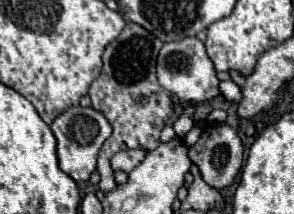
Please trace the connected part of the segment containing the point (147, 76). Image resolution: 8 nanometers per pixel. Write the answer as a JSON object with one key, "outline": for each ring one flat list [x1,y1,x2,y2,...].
{"outline":[[127,22,123,32,105,48,101,76,89,88,93,108,101,110,113,126,113,134,107,138,97,158,97,170,101,174,99,190,105,194,115,190,113,176,107,176,109,158,115,152,137,146,145,150,153,150,159,144,159,134,173,112,171,94,157,82,155,76,155,62,161,46,163,42,155,38,151,32,147,32,143,26,135,22]]}

